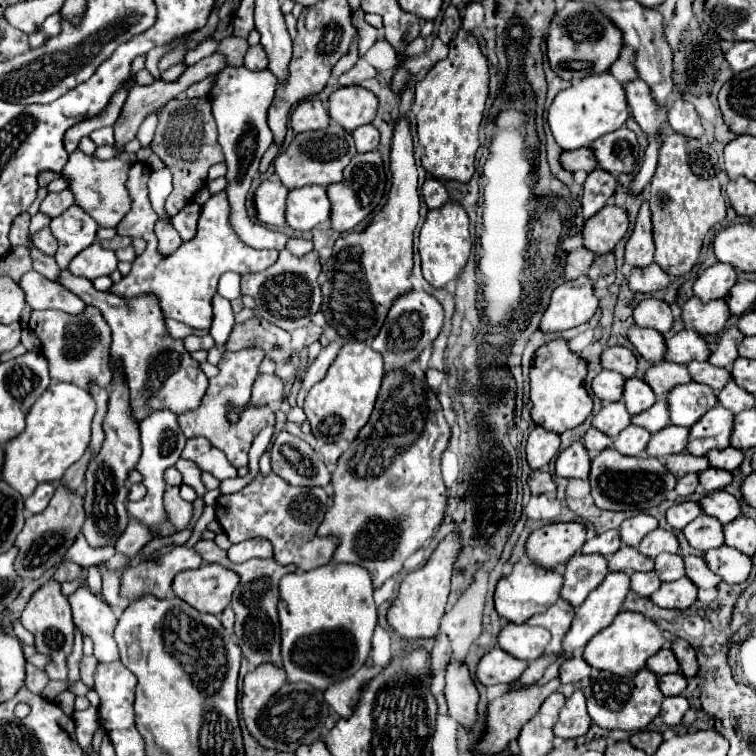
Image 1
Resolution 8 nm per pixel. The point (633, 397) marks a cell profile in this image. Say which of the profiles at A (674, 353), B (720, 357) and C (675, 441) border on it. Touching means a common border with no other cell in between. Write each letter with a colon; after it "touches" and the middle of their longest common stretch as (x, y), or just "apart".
A: apart
B: apart
C: apart

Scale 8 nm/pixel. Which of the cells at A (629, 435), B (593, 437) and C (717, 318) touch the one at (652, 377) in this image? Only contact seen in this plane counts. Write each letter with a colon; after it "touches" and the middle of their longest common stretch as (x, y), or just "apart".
A: apart
B: apart
C: apart

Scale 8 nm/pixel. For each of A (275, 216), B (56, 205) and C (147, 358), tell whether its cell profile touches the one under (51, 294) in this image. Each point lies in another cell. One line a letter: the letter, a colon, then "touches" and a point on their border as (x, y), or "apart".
A: apart
B: apart
C: touches (73, 292)

